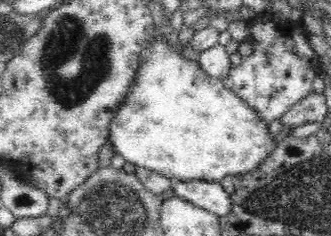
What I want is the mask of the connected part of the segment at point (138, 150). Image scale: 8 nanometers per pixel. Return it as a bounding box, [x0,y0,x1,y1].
[109,36,276,182]

